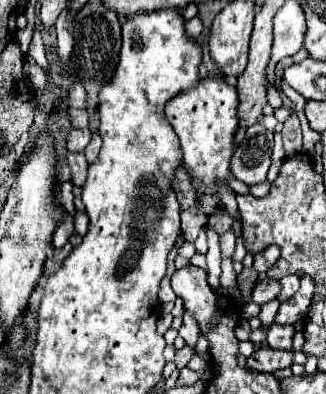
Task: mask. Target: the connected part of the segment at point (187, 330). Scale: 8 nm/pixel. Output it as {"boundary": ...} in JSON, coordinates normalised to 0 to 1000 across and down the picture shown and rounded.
{"boundary":[[[564,794],[558,830],[552,830],[552,855],[571,865],[571,881],[583,881],[583,886],[595,886],[601,871],[607,871],[613,835],[607,835],[607,820],[595,815],[595,805],[583,805],[583,794]]]}

